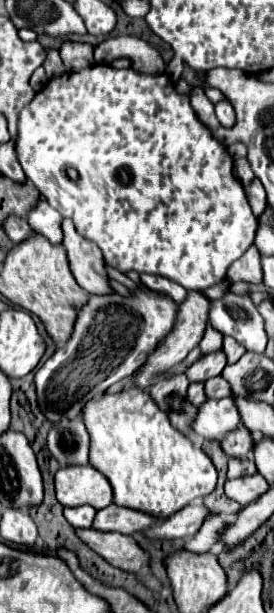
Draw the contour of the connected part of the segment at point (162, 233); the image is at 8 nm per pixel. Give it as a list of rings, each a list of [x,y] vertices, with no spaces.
[[[92,65],[88,69],[64,73],[62,77],[48,81],[48,85],[42,91],[38,91],[32,103],[20,113],[16,151],[26,177],[38,187],[42,197],[46,197],[46,201],[54,209],[58,209],[62,217],[72,219],[78,233],[94,241],[102,249],[106,263],[122,273],[128,273],[128,271],[152,273],[152,275],[160,275],[170,281],[176,281],[186,291],[204,291],[216,285],[218,281],[224,281],[228,267],[236,259],[240,259],[254,241],[258,219],[254,217],[248,205],[242,183],[234,175],[234,159],[230,157],[228,149],[222,147],[222,143],[218,143],[218,139],[214,139],[208,127],[198,119],[198,115],[190,105],[190,99],[186,95],[176,93],[172,81],[166,75],[140,75],[130,67],[112,69],[108,65]]]

